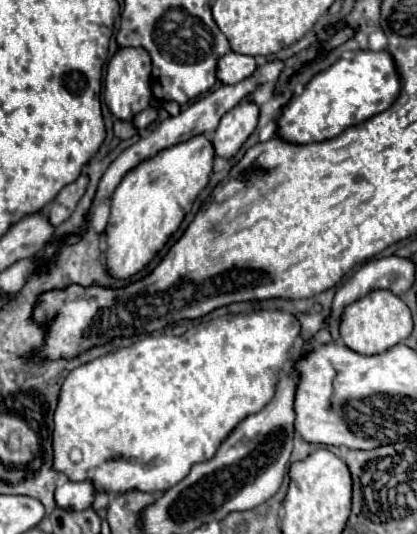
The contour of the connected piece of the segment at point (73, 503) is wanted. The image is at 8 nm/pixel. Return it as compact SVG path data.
M64 479L58 487L56 487L56 505L60 509L66 509L66 511L84 511L92 505L92 499L94 499L94 485L90 481L80 481L80 483L74 483L74 481L68 481Z

